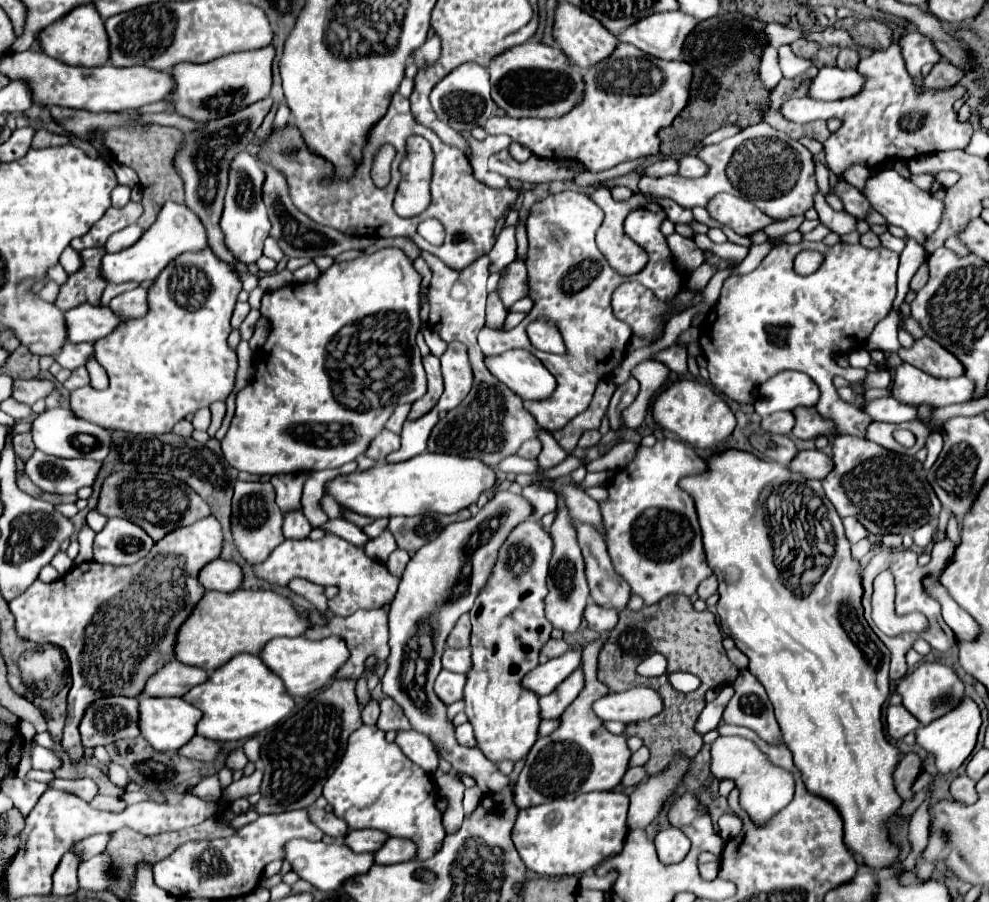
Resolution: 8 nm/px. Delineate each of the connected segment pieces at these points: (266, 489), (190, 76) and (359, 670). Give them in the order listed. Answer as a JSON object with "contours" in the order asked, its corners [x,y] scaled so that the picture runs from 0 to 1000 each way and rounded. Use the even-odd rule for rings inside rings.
{"contours":[[[[240,534],[238,537],[238,550],[236,550],[236,596],[240,603],[240,610],[246,614],[246,619],[254,625],[262,625],[270,621],[270,616],[288,599],[284,590],[286,570],[282,561],[278,559],[278,543],[272,534]]],[[[268,51],[262,55],[230,60],[207,71],[183,69],[173,80],[177,82],[179,100],[169,111],[175,113],[177,124],[197,135],[209,135],[209,133],[225,131],[230,126],[238,126],[272,106],[276,93],[276,80],[274,80],[276,64],[278,64],[278,53]]],[[[363,676],[359,678],[357,683],[351,683],[351,685],[337,685],[331,690],[331,694],[314,694],[310,698],[310,707],[327,707],[327,705],[335,705],[335,703],[341,703],[341,705],[347,705],[347,710],[351,712],[353,716],[353,723],[355,723],[355,729],[351,732],[351,736],[339,747],[339,752],[349,752],[349,754],[361,754],[365,747],[367,747],[367,734],[371,732],[371,727],[379,725],[383,732],[389,732],[393,727],[393,716],[391,716],[391,681],[389,676]]]]}

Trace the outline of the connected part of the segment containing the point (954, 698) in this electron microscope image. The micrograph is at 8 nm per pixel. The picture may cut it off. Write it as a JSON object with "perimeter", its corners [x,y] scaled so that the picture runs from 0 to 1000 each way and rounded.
{"perimeter":[[[935,734],[931,736],[925,745],[917,747],[909,761],[907,767],[913,772],[913,783],[935,805],[951,794],[956,794],[958,789],[962,789],[964,785],[968,785],[974,774],[976,774],[976,763],[974,756],[970,754],[968,745],[951,734]]]}

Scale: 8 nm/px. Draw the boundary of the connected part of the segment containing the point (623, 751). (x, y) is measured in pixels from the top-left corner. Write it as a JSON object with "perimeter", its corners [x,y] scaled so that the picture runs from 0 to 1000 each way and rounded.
{"perimeter":[[[610,707],[594,714],[594,718],[589,721],[589,767],[585,767],[579,780],[573,783],[573,787],[567,792],[563,809],[559,809],[551,818],[545,818],[535,831],[531,849],[521,869],[521,891],[525,896],[551,891],[561,885],[581,885],[594,878],[616,878],[628,869],[638,840],[634,818],[614,812],[610,798],[606,798],[598,787],[602,776],[618,767],[604,752],[604,725],[608,716]]]}

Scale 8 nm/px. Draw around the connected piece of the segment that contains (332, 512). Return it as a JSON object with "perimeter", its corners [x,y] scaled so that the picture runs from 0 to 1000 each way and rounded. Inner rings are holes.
{"perimeter":[[[330,549],[325,554],[325,561],[327,567],[333,572],[334,575],[337,574],[345,574],[345,562],[344,560],[337,553],[337,551]]]}

